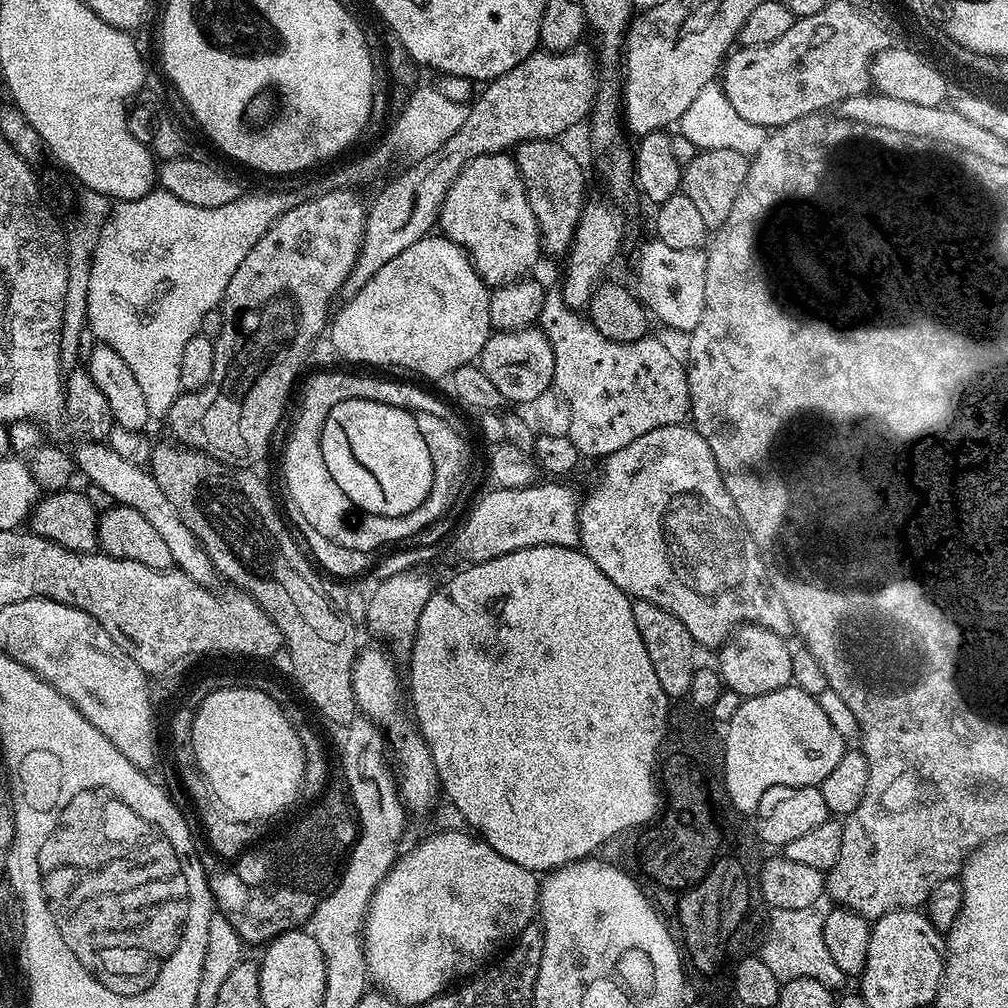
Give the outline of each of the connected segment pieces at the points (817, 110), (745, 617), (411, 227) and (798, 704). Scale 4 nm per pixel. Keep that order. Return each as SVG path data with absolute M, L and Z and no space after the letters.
M829 3L822 10L818 10L818 14L810 14L809 16L793 19L790 30L786 30L786 34L782 34L782 38L778 38L778 42L766 42L766 46L754 46L753 48L737 47L722 65L722 87L726 98L734 106L734 110L738 110L738 114L740 117L746 118L746 122L754 122L754 126L762 126L766 130L775 130L803 116L823 113L828 110L831 104L832 107L839 105L840 101L851 96L865 95L873 87L872 60L879 52L886 51L888 47L890 47L890 41L879 28L873 27L868 20L860 19L860 16L856 16L852 9L844 4L832 6Z
M687 423L658 426L616 453L603 457L602 464L604 466L600 470L600 481L589 490L588 497L585 495L580 502L579 547L584 555L590 558L590 562L594 562L594 566L598 566L598 570L602 570L602 574L606 574L610 582L614 582L614 586L621 588L632 600L654 602L662 606L662 610L673 612L678 622L682 622L682 626L686 626L686 630L690 630L690 634L694 634L695 639L702 640L710 650L719 649L742 624L757 624L766 630L774 630L774 634L785 638L793 635L790 610L782 606L782 598L778 598L775 588L772 587L766 563L764 564L763 558L760 557L751 534L744 529L747 528L745 521L741 520L734 506L734 498L730 498L730 490L726 490L722 482L718 462L714 462L714 454L710 454L710 446L706 446L706 438L702 438L702 434L698 434L695 428Z
M577 46L565 52L546 52L537 50L531 52L514 70L506 70L496 80L487 81L484 88L479 89L478 95L471 101L465 124L452 138L446 140L434 153L429 154L422 161L414 161L407 165L405 172L400 172L380 193L373 204L367 205L368 218L364 223L364 237L360 247L360 256L356 260L354 270L346 278L342 292L345 297L358 294L390 258L398 258L406 246L414 246L423 236L429 235L437 227L440 207L458 174L469 162L479 156L489 156L495 152L507 153L517 145L527 140L544 139L555 140L563 137L563 132L571 130L575 124L589 119L592 103L596 100L598 79L596 80L596 64L593 53L587 52L584 46Z
M789 686L770 694L741 699L738 714L734 714L734 718L728 721L723 733L722 751L724 789L728 791L732 807L741 814L752 814L755 813L758 802L762 802L762 794L766 794L770 786L820 785L826 774L838 766L838 758L842 758L846 751L846 740L834 730L833 723L826 718L817 697Z

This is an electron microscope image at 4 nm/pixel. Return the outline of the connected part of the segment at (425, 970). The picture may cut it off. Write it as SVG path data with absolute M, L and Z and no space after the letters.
M436 830L433 836L426 837L421 844L414 845L408 853L406 852L389 868L388 873L382 878L382 882L374 890L372 901L368 904L368 913L364 919L362 939L371 983L384 995L392 997L397 1005L416 1004L416 1006L423 1006L427 1000L439 996L441 992L449 986L455 985L461 978L471 977L481 967L479 964L499 944L505 943L504 945L507 945L509 941L520 935L520 931L526 925L533 923L538 912L540 886L537 873L518 866L518 862L510 862L510 858L502 858L502 854L498 854L498 850L494 850L486 841L481 840L479 836L468 830Z

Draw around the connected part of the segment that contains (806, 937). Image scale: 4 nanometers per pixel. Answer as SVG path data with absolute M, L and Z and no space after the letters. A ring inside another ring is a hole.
M816 908L806 910L771 909L766 920L766 931L758 949L760 959L770 966L774 978L782 982L794 978L814 978L827 988L839 990L846 983L842 970L834 963L834 958L826 946L826 938L822 938L824 917ZM772 915L772 916L771 916Z

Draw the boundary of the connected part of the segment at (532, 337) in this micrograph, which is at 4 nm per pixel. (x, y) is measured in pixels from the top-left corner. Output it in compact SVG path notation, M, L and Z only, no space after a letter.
M539 326L493 331L480 351L478 367L484 371L486 378L490 378L490 382L494 382L494 386L498 386L498 394L517 406L538 397L538 394L553 385L554 350L551 349L547 334Z

